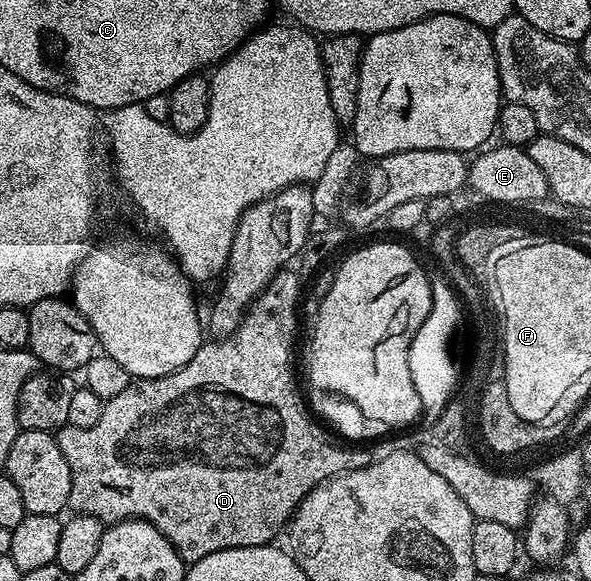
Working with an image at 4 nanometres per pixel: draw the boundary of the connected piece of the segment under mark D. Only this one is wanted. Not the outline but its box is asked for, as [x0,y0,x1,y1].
[55,268,309,564]

